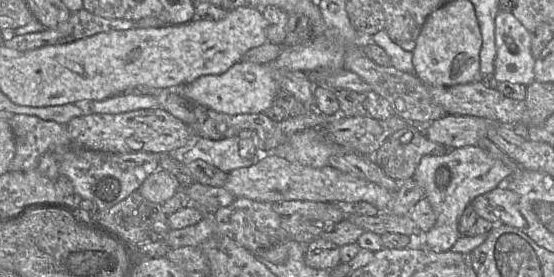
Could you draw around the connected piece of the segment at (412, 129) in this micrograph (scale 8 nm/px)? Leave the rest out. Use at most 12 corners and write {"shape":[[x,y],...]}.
{"shape":[[410,123],[385,139],[373,161],[401,183],[424,156],[449,150]]}

